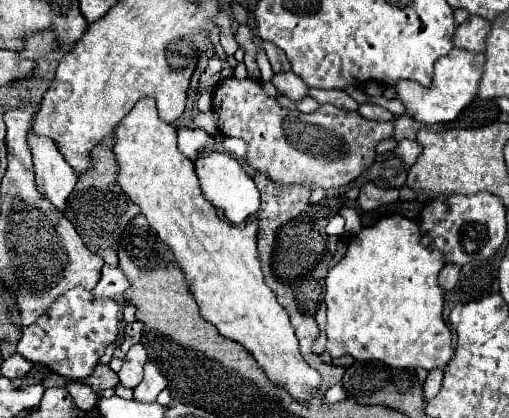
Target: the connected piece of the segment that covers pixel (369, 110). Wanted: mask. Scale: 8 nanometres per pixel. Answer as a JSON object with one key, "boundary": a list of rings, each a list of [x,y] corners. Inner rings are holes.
{"boundary":[[[373,103],[361,105],[359,107],[359,115],[365,117],[365,119],[375,119],[375,121],[393,121],[395,119],[393,113],[389,113],[387,109],[383,109],[379,105],[373,105]]]}

